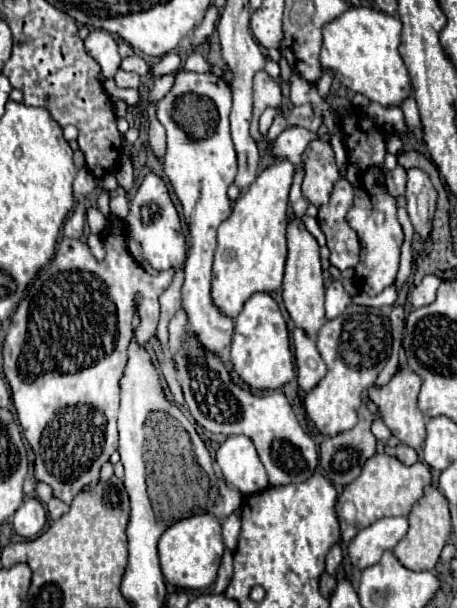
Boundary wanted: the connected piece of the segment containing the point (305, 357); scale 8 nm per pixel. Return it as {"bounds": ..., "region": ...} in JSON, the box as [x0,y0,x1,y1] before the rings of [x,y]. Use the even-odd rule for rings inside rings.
{"bounds":[293,329,325,391],"region":[[[293,329],[295,361],[297,361],[297,381],[303,391],[311,391],[325,377],[325,363],[315,347],[315,339],[303,329]]]}

